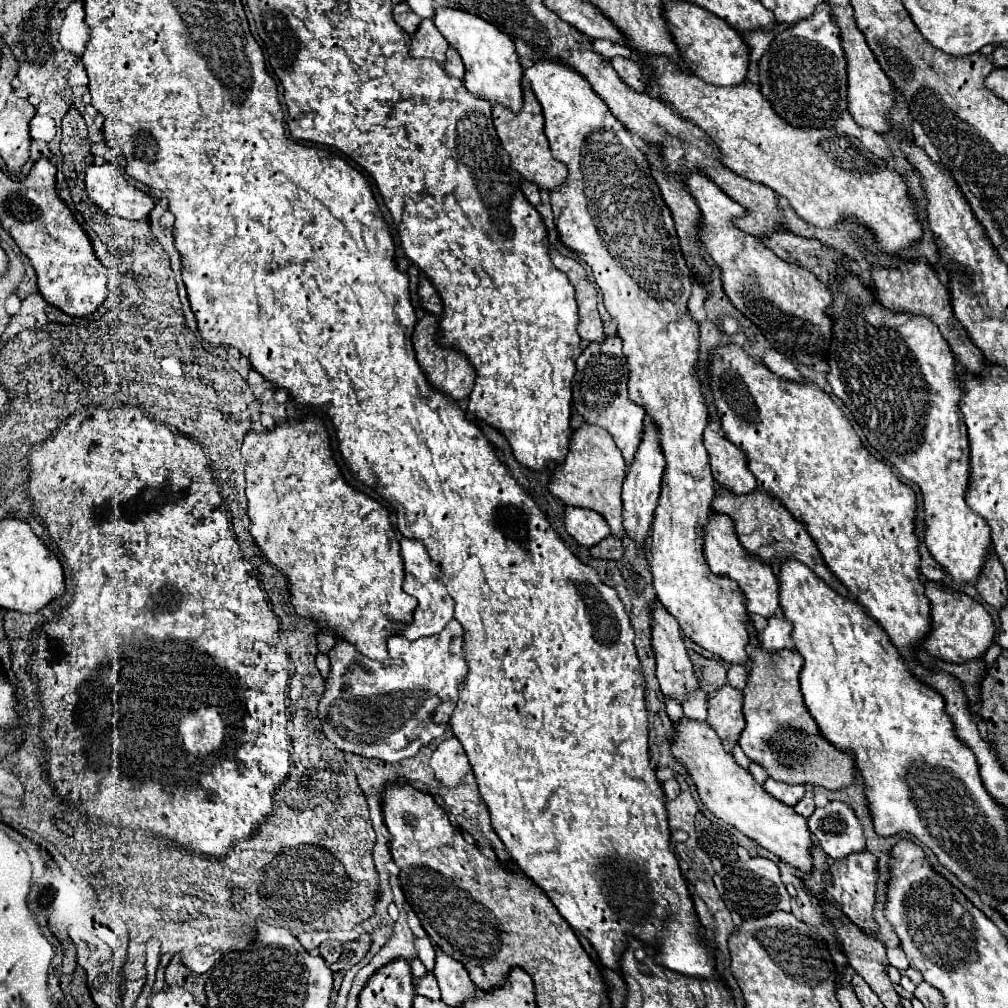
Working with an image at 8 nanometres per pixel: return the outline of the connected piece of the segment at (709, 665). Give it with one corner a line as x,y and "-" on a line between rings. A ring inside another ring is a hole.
688,650
688,656
694,664
694,674
700,682
700,688
710,694
716,692
722,684
726,684
726,664
716,658
704,658
694,650

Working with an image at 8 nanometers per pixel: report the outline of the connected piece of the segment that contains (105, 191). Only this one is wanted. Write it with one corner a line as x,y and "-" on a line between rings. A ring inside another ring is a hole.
110,162
88,166
86,192
98,208
126,220
148,218
154,208
152,196
132,186

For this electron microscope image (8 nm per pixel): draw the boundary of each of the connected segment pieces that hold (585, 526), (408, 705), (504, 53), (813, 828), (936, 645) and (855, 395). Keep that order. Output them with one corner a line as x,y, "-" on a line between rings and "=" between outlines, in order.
568,506
564,516
564,526
566,532
586,548
596,546
596,542
602,542
604,536
610,536
610,528
606,520
598,512
586,508
=
450,620
440,634
424,636
420,640
390,636
386,644
392,660
388,666
356,652
356,646
336,636
336,644
334,648
330,648
330,654
328,654
330,672
324,680
324,692
318,704
318,718
322,720
324,736
330,742
334,742
336,748
364,758
378,758
378,760
396,764
400,760
416,756
422,746
428,746
436,738
442,738
448,726
448,718
458,700
458,684
466,676
468,666
462,654
462,626
456,620
=
436,8
434,24
440,30
440,34
448,40
448,44
452,44
462,56
466,68
466,76
464,76
466,90
476,98
488,100
492,104
502,104
518,114
524,104
524,96
522,96
524,70
514,50
514,42
490,22
452,8
=
828,802
824,808
816,808
808,818
808,828
818,846
834,860
864,850
862,824
846,802
=
926,582
926,594
932,604
932,634
924,640
924,650
944,662
964,664
970,660
980,660
992,646
996,634
996,626
986,608
968,594
938,582
=
848,276
842,290
832,294
834,306
828,312
834,318
834,336
828,358
828,382
860,424
870,446
894,464
904,478
918,484
926,510
924,540
934,560
956,584
974,584
980,580
988,554
992,552
992,540
988,524
966,504
966,490
970,486
970,442
960,410
964,382
956,372
956,358
936,324
924,316
898,314
876,304
860,278

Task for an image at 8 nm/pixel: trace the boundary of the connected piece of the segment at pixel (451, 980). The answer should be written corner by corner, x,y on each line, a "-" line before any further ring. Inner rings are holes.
434,946
434,950
436,950
434,976
438,980
442,1000
448,1006
456,1006
464,998
474,996
478,988
472,984
468,972
464,970
464,964
456,962
450,954
444,954
444,950
440,950
438,946

